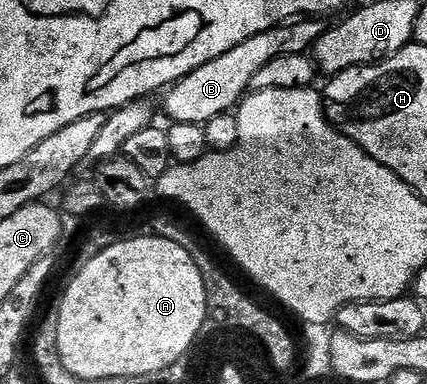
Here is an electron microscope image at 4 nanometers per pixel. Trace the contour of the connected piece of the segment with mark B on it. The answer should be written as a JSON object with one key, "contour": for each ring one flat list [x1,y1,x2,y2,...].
{"contour":[[295,18,276,28,261,30,261,34,253,34,241,46,233,46,233,50,221,54,221,58,213,58,213,62,205,62,205,66,197,66,184,80,171,85,166,93,167,101,161,108,167,111,168,121,180,124,193,122,207,124,209,118,217,118,217,114,232,111,248,95,254,75,273,58,281,58,285,54,307,54,314,49,315,44,323,37,324,21,319,18]]}

